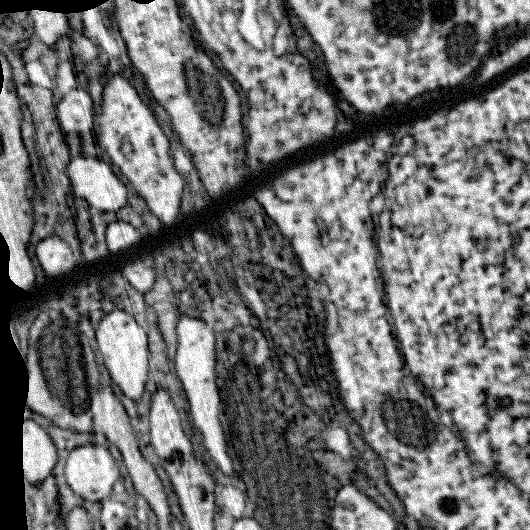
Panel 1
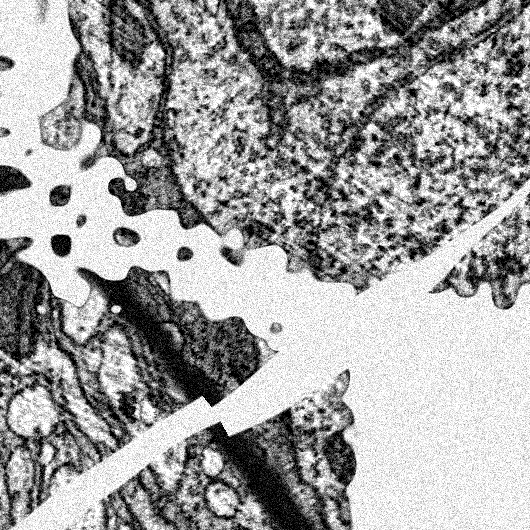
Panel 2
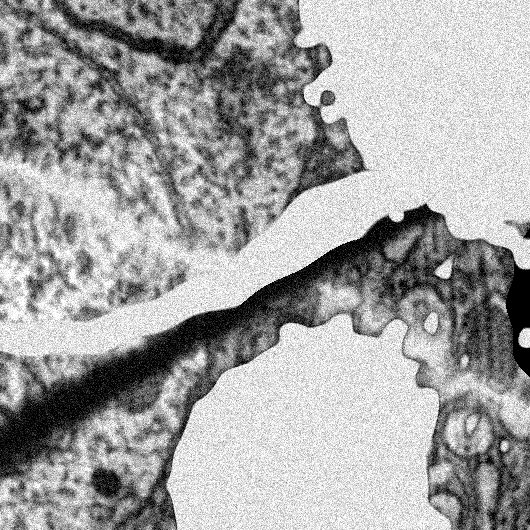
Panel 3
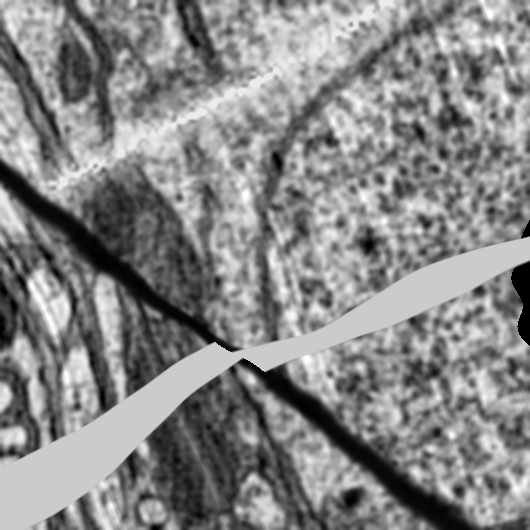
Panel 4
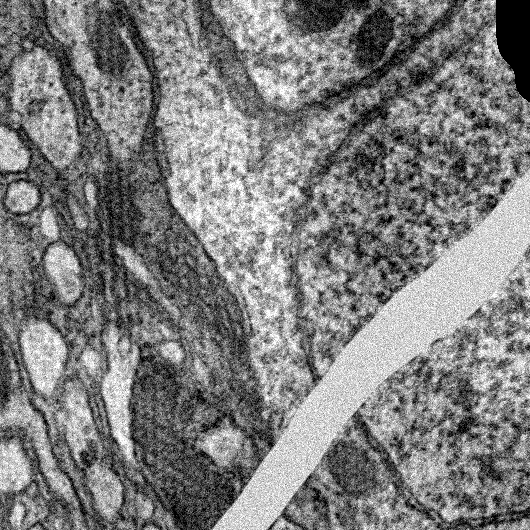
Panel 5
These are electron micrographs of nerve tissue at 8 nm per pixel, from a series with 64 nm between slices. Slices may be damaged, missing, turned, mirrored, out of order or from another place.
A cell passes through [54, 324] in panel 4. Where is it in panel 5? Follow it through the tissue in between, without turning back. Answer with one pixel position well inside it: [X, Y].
[43, 347]

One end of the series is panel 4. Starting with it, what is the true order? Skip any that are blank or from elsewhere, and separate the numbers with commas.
4, 3, 1, 2, 5

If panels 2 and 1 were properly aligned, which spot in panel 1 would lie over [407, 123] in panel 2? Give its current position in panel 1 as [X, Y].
[455, 123]

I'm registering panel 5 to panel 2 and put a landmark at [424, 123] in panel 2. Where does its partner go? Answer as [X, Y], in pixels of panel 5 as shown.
[394, 144]

